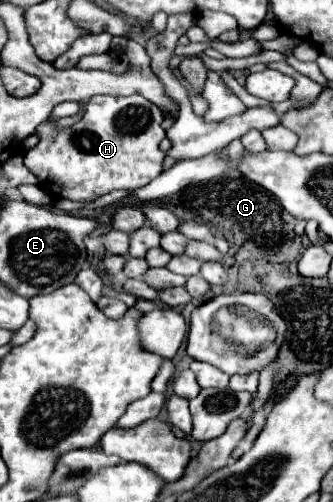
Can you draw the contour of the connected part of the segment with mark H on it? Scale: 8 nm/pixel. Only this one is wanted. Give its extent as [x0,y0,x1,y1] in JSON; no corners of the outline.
[24,95,166,201]

